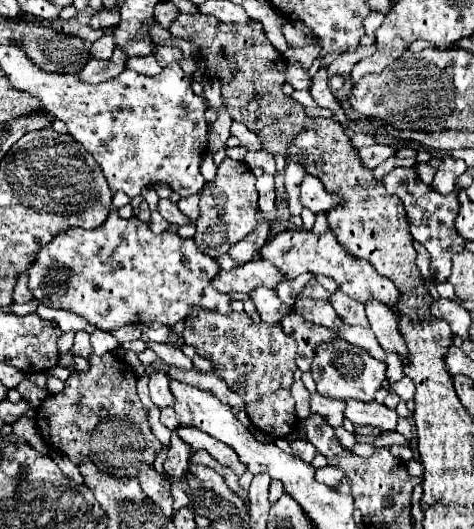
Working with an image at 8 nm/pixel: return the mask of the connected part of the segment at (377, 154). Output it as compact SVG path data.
M372 144L372 146L366 146L366 148L360 148L358 150L360 158L362 158L362 164L370 170L374 170L376 166L380 166L384 160L388 160L390 156L396 154L396 148L394 146L386 146L386 144Z

